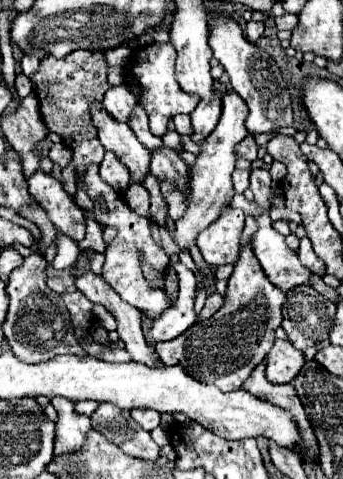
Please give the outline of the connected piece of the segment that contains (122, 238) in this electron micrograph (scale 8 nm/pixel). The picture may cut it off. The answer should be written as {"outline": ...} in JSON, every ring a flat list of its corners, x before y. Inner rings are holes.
{"outline":[[89,165,89,169,85,169,85,173,81,173,77,177,77,187,81,191,85,191,91,201,93,201,93,211,87,211,83,209,85,217,89,219,95,219,99,225,103,227,113,227,117,231,115,239,111,241,111,245,107,245,105,249,105,265,103,265,103,279,121,295,123,301,131,303,133,307,137,307,143,315,147,315,149,319,153,317,159,317,161,313,165,313,165,309,169,309,169,299,165,295,163,289,157,289,157,287,151,287,149,281,145,279,143,271,141,271,141,265,147,263,151,265,153,269,157,271,165,271,167,265,169,265,169,257,167,253,153,241,153,235,151,235,151,219,147,217,141,217,137,215,125,201,123,201,123,195,119,191,115,191,109,183,105,183,101,177,99,177,99,165]]}

